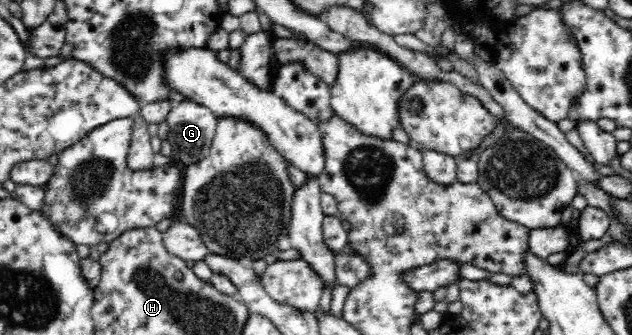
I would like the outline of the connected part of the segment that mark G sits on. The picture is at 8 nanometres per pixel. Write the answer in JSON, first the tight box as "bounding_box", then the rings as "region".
{"bounding_box":[164,99,218,166],"region":[[[185,99],[172,104],[164,124],[169,125],[168,142],[173,148],[172,162],[189,166],[208,155],[218,117],[210,108]]]}

